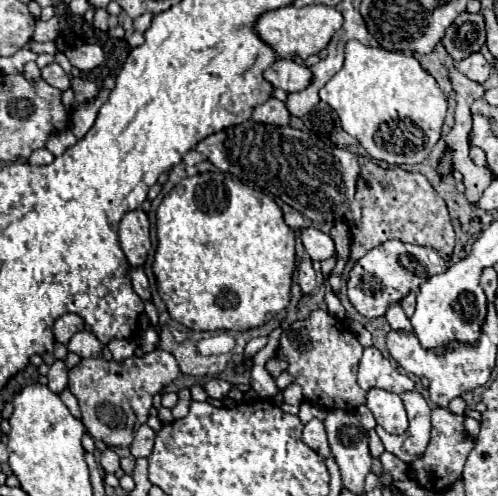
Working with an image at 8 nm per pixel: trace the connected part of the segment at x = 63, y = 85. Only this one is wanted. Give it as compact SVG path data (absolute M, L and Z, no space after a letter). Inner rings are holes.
M56 62L48 64L46 68L42 68L42 78L44 78L50 86L54 86L54 88L58 88L58 90L66 90L66 88L70 86L70 78L66 76L66 72L64 72Z

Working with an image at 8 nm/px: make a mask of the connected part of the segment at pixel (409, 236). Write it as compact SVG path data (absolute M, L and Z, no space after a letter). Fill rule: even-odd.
M360 156L358 160L362 172L358 178L356 198L344 214L344 220L352 234L350 256L358 260L374 246L390 238L398 238L408 244L434 248L444 260L448 260L454 248L454 228L444 198L438 196L438 192L430 186L426 176L402 170L400 166L382 168L368 156Z

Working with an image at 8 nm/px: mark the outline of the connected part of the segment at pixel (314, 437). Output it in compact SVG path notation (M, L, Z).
M312 418L302 432L302 440L304 444L308 444L312 450L316 450L322 458L330 456L330 446L328 446L328 438L326 438L326 428L324 422L320 422L318 418Z

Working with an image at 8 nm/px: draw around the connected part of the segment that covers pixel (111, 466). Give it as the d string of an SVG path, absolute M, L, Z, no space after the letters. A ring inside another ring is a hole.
M106 448L100 456L100 466L106 470L106 472L116 472L120 468L120 456L112 450L112 448Z

